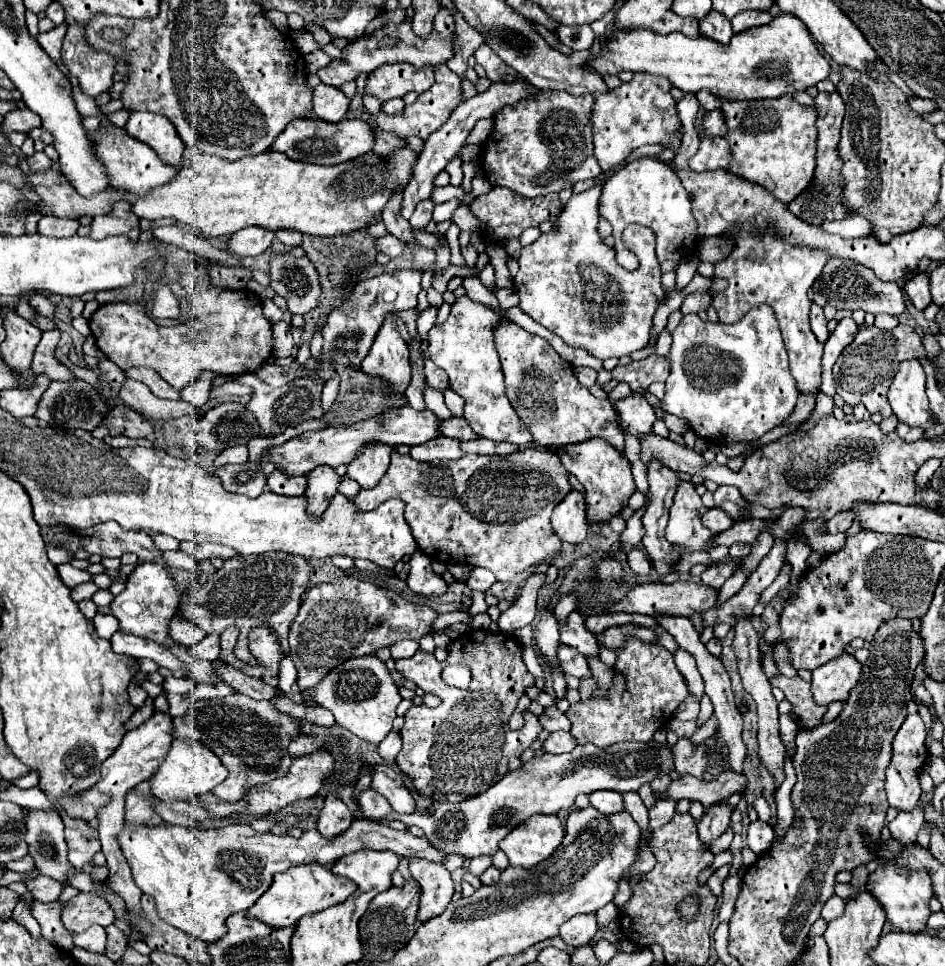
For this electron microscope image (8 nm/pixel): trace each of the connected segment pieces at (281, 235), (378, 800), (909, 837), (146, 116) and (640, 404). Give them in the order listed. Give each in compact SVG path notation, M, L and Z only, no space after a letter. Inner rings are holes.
M278 230L276 238L286 246L298 246L302 242L302 234L300 232L290 232L290 230Z
M366 788L358 794L358 804L364 812L366 818L370 820L382 820L388 816L388 812L392 810L390 804L386 804L386 798L380 796L378 792L374 792L374 788Z
M920 806L912 808L910 812L898 812L898 816L888 824L890 832L894 834L894 838L902 840L904 844L906 842L914 842L920 828L926 824L924 820L924 812Z
M134 110L134 112L130 112L130 118L128 118L124 130L132 138L154 148L156 154L162 158L162 162L166 162L170 166L182 166L182 156L184 156L186 144L182 142L176 128L172 126L172 122L166 116Z
M632 392L628 398L622 398L616 402L616 410L620 412L622 426L634 434L642 436L652 432L652 424L656 420L654 408L648 404L644 392Z

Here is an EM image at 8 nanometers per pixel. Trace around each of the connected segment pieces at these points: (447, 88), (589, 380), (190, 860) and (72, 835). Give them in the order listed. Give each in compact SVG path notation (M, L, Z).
M438 66L436 68L436 82L430 86L430 90L422 92L416 102L412 106L406 106L402 116L388 116L384 112L380 112L378 116L374 116L376 122L382 122L382 128L386 132L394 132L400 136L418 136L418 138L428 138L428 134L432 134L434 130L438 130L452 114L452 110L462 102L462 94L460 94L460 78L448 70L448 66Z
M578 367L574 371L578 371L576 376L581 385L589 388L591 387L597 379L597 372L590 367Z
M352 820L350 828L342 832L342 836L334 836L334 840L326 840L318 836L318 830L304 832L302 838L290 838L290 836L274 836L274 834L260 834L252 830L248 824L232 824L218 830L192 830L188 826L176 826L176 824L160 824L160 826L132 826L124 822L122 832L118 836L118 844L132 868L134 882L138 888L146 894L152 894L156 900L156 910L162 920L172 924L178 930L184 930L186 934L192 934L194 938L200 938L204 942L214 942L226 934L224 920L234 914L248 910L272 884L272 876L278 872L288 870L290 866L298 864L310 864L318 862L324 866L330 866L338 858L358 852L358 850L392 850L398 856L410 858L420 856L432 862L444 862L446 854L436 850L426 838L416 838L408 830L392 830L386 824L370 822L370 820Z
M60 812L60 816L62 816L64 824L66 824L64 832L66 832L66 844L68 844L68 860L76 870L80 870L100 850L98 832L86 828L84 820L68 818L64 812Z

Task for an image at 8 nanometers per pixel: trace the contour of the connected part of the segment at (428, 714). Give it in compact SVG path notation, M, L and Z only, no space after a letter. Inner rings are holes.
M468 630L460 638L464 638L464 640L454 640L450 644L450 648L448 648L450 654L448 654L446 662L438 662L434 658L434 654L426 654L422 650L418 650L412 658L396 662L396 670L400 674L404 674L412 682L416 682L416 686L420 686L424 692L436 694L442 698L442 704L438 708L412 706L404 714L406 722L400 730L402 750L396 756L398 768L412 778L412 784L418 790L418 794L432 798L432 800L458 802L458 800L466 798L466 790L476 788L478 792L484 792L486 788L494 786L494 782L502 780L502 776L524 766L524 762L520 758L522 752L526 748L530 748L538 740L538 734L542 732L542 726L532 712L524 712L524 720L526 720L524 728L510 730L510 726L508 726L508 718L516 710L516 700L524 694L526 686L534 684L534 676L526 670L526 666L522 662L522 648L514 640L514 636L504 634L504 632L492 634L488 630ZM446 664L468 664L470 666L472 684L468 690L452 688L442 682L440 672L446 668Z

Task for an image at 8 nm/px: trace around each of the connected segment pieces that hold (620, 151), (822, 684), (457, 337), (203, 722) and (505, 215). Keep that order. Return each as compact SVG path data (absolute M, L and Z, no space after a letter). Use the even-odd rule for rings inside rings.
M634 74L634 80L622 84L608 94L596 94L594 102L594 154L602 170L626 160L636 148L644 144L666 144L678 152L680 138L676 130L680 128L680 118L676 112L676 102L670 96L672 84L662 76Z
M844 654L816 670L812 670L812 696L816 704L846 702L850 690L858 684L860 664L852 654Z
M460 296L452 304L448 320L430 330L428 352L430 360L450 376L450 388L464 398L464 420L478 436L526 446L532 442L532 436L504 394L504 374L492 340L492 328L498 324L498 320L498 314L486 304Z
M234 692L226 698L194 702L184 716L174 718L172 738L206 744L230 772L224 784L214 788L212 794L218 796L220 802L238 802L246 788L266 784L274 780L274 776L286 776L292 762L290 756L286 756L286 748L294 732L302 732L300 722L280 712L270 700L258 702Z
M492 188L488 194L474 198L474 202L470 204L470 212L484 224L484 228L480 230L482 236L494 236L492 240L504 242L504 240L510 240L510 238L520 238L520 234L526 228L540 226L542 220L556 222L560 212L562 212L562 204L560 204L558 196L524 198L524 196L512 194L508 188Z

